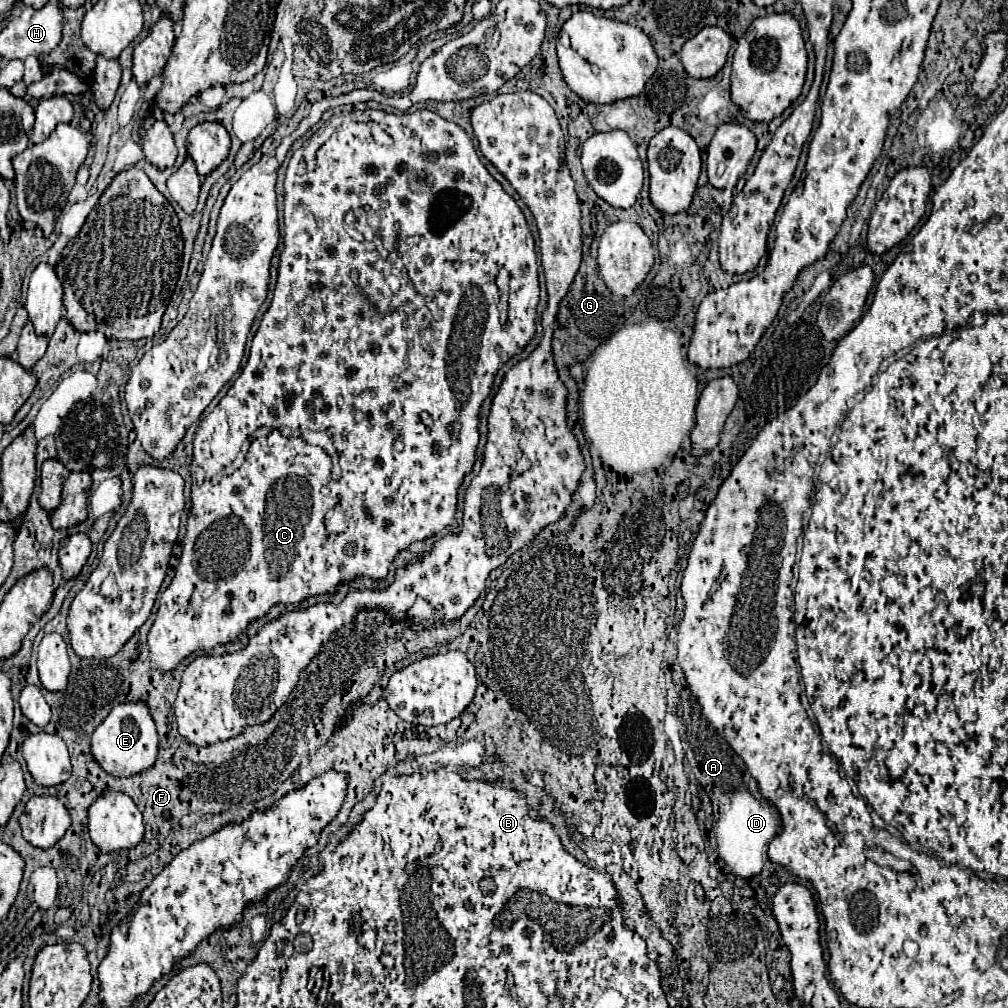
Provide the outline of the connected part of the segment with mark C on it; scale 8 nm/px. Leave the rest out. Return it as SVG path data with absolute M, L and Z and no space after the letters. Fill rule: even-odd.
M365 110L357 114L357 118L353 112L331 134L331 138L317 150L315 160L317 160L315 168L307 170L303 162L303 148L297 148L289 160L285 182L283 182L285 238L283 238L283 252L279 256L279 278L277 278L277 286L273 292L273 302L269 310L263 314L263 320L253 338L245 368L241 370L239 378L233 382L229 392L213 408L213 412L203 418L195 434L195 440L193 440L191 468L193 468L193 474L197 472L197 466L203 468L203 478L195 480L191 486L191 512L187 514L187 534L183 540L181 562L175 570L175 578L171 580L169 588L161 594L159 610L157 610L155 622L147 636L151 668L163 674L171 674L187 656L191 656L197 650L213 650L219 644L229 644L237 640L237 636L245 632L253 620L263 618L269 612L269 608L275 604L297 606L309 596L319 596L325 592L331 594L339 588L339 584L351 582L355 578L385 580L389 566L393 564L395 556L401 550L405 550L409 544L417 540L423 542L435 536L437 532L441 532L443 528L451 526L455 520L455 512L457 512L457 490L463 484L465 474L471 472L475 464L475 452L479 444L477 426L479 426L481 404L491 392L497 370L509 358L521 354L525 346L529 344L529 340L535 336L535 316L537 316L537 304L539 304L535 240L531 236L531 230L527 228L521 208L511 196L507 196L501 184L481 164L477 150L473 146L473 140L467 136L463 128L459 128L455 122L441 118L439 114L431 110L415 110L415 112ZM381 202L389 206L383 210L387 212L387 230L399 230L399 258L401 254L405 254L403 248L409 248L409 254L411 254L411 248L413 250L419 248L417 250L419 262L425 262L425 272L433 272L433 286L439 286L441 320L439 324L435 324L435 328L423 331L422 334L421 326L415 322L415 314L407 306L405 298L399 292L393 294L385 282L385 272L387 268L393 266L393 258L389 256L387 260L383 260L379 256L379 250L369 252L357 236L355 238L351 236L349 232L351 228L345 224L345 216L361 214L363 204L365 206L369 204L371 210L381 210ZM315 414L319 414L319 418L331 418L331 426L335 426L335 438L332 439L323 433L323 430L315 432L315 430L305 428L301 430L301 434L295 432L295 422L311 422ZM423 414L429 414L431 426L423 424L423 418L421 418ZM193 596L195 596L197 608L191 606Z

